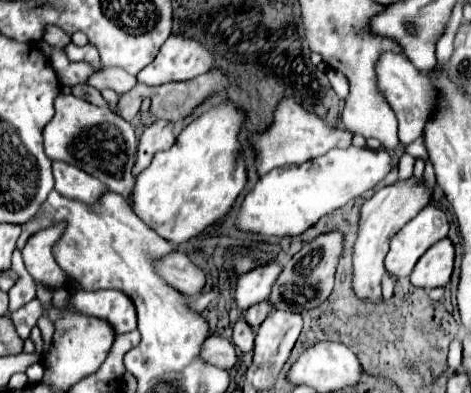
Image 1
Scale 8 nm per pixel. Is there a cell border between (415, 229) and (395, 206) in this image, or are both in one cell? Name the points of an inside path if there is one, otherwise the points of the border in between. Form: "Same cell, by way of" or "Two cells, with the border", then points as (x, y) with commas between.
Two cells, with the border (386, 272), (384, 260), (395, 233), (398, 233), (403, 228), (403, 225), (406, 225), (413, 217), (416, 217), (421, 209), (427, 208), (433, 203)

